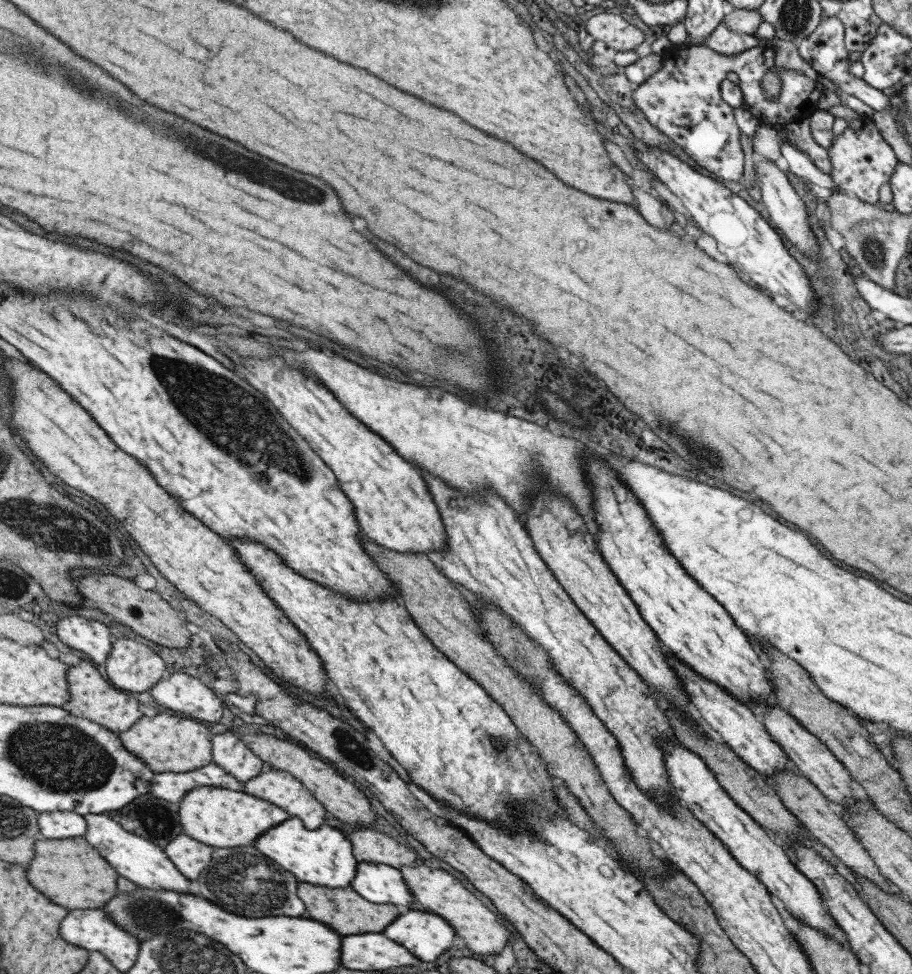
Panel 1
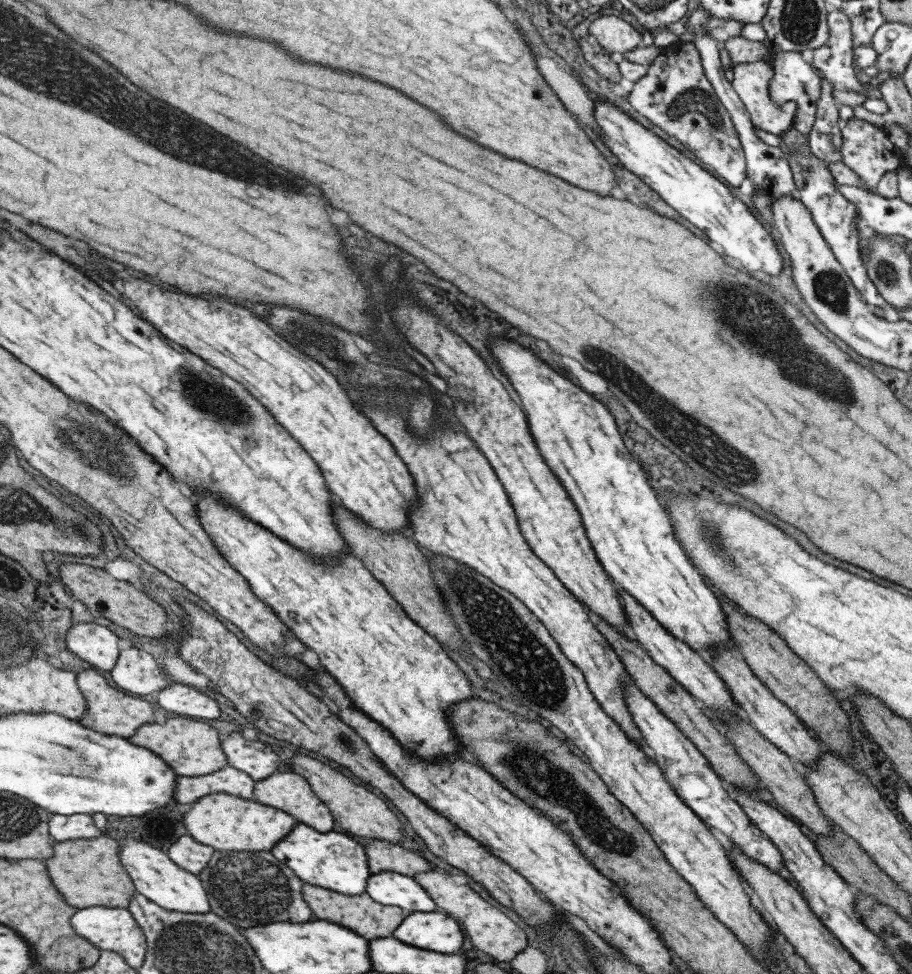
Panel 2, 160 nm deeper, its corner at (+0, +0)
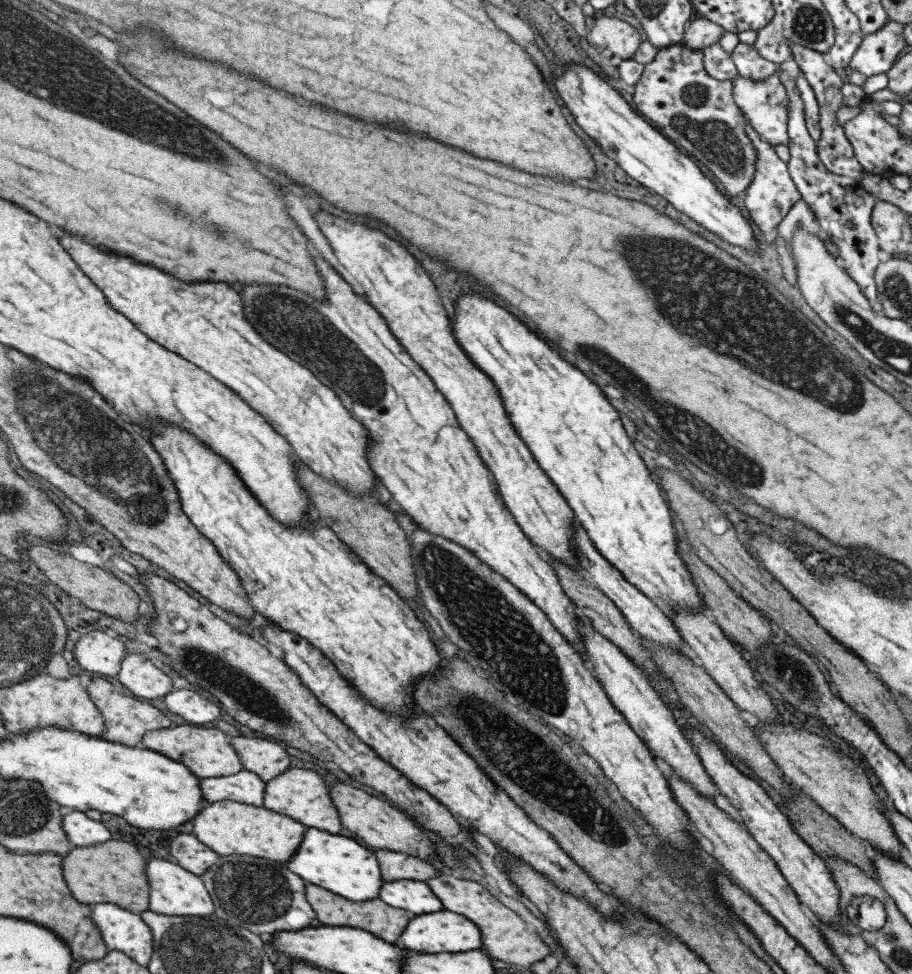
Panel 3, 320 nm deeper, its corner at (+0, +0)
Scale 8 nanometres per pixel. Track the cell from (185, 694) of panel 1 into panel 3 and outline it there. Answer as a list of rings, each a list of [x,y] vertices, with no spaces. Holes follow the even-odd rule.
[[[174,689],[163,696],[163,704],[169,712],[181,716],[190,724],[205,726],[219,717],[219,705],[210,697],[185,689]]]

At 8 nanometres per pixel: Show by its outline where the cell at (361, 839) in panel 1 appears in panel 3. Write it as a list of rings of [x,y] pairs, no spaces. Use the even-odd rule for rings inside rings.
[[[376,848],[373,853],[379,870],[381,870],[381,880],[407,880],[425,881],[435,876],[435,870],[428,861],[419,860],[417,857],[406,855],[400,852],[391,852],[383,848]]]

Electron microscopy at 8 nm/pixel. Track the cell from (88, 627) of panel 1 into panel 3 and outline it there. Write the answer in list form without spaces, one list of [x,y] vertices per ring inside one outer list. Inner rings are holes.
[[[101,630],[89,631],[76,644],[73,653],[81,668],[105,676],[119,674],[125,650],[119,637],[103,634]]]

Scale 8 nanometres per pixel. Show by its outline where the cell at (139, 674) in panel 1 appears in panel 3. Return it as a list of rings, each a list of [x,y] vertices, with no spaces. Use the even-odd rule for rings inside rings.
[[[129,653],[120,663],[118,681],[139,699],[161,698],[174,690],[169,676],[157,670],[143,654],[137,653]]]

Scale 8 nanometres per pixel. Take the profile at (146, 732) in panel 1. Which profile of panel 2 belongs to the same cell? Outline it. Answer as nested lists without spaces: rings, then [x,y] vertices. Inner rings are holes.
[[[188,717],[169,718],[159,725],[155,722],[142,724],[129,737],[133,745],[152,750],[176,776],[203,776],[227,766],[226,756],[220,747],[221,735],[207,723]]]

